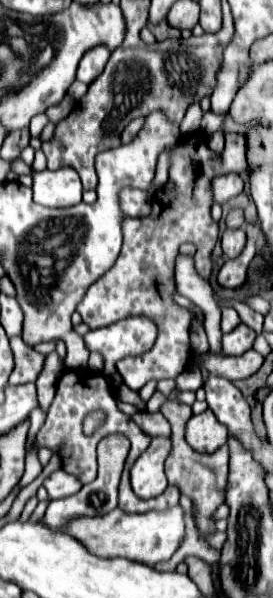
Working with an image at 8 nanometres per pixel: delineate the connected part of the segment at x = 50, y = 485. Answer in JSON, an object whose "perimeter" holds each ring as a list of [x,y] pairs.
{"perimeter":[[[58,469],[48,479],[44,479],[44,487],[46,487],[50,499],[62,499],[62,497],[68,497],[68,495],[74,495],[76,491],[80,491],[82,483],[76,477]]]}

